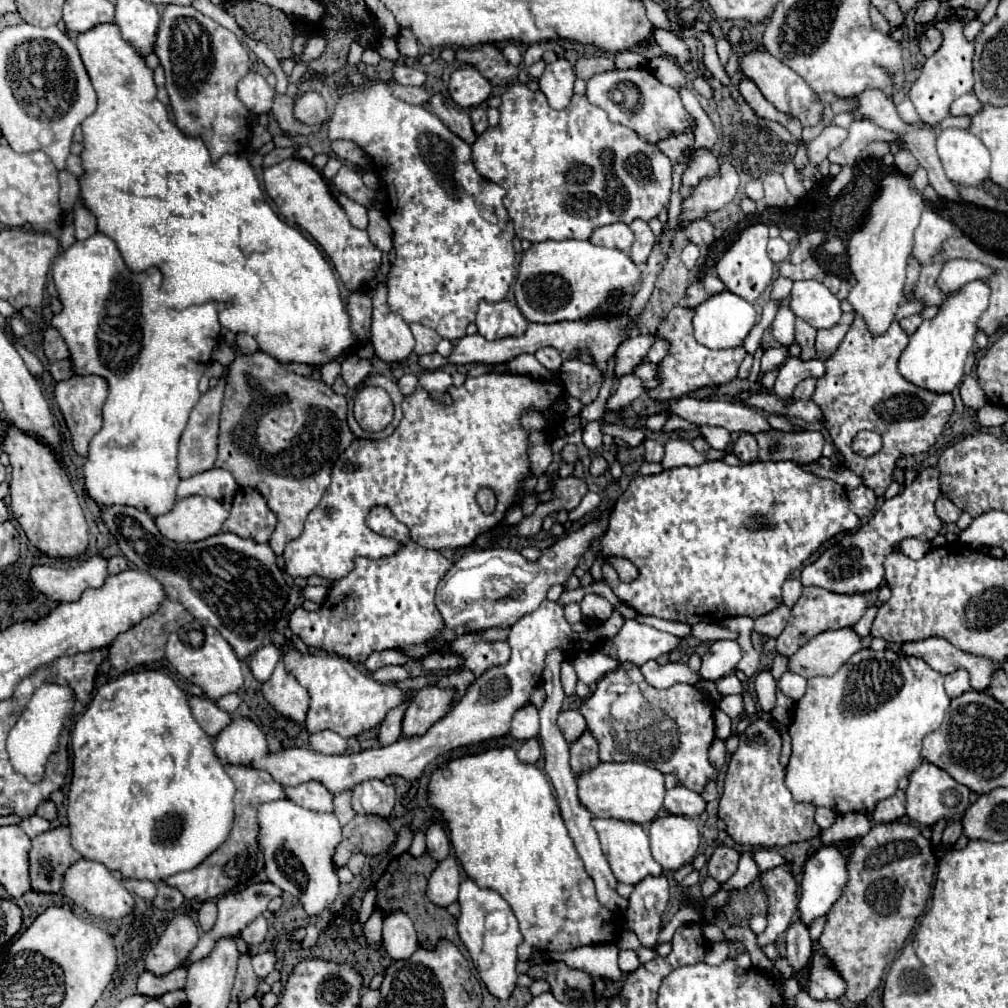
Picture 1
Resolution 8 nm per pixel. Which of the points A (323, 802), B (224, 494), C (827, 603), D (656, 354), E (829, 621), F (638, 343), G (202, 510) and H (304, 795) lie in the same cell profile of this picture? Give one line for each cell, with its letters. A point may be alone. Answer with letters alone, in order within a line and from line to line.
A H
B
C E
D
F
G

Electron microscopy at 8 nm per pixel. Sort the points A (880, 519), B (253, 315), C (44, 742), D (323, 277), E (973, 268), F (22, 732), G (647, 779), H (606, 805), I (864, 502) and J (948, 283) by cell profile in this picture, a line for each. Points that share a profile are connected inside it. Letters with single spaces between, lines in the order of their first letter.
A
B D
C F
E J
G H
I

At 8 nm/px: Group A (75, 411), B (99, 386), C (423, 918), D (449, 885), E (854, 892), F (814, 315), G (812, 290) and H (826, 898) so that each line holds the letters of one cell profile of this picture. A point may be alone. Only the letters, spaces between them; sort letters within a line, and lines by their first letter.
A B
C
D
E
F G
H

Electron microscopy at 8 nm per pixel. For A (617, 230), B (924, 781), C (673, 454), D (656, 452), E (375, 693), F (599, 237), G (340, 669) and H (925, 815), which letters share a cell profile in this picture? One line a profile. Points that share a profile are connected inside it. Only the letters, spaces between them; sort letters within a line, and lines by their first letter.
A F
B H
C
D
E G

